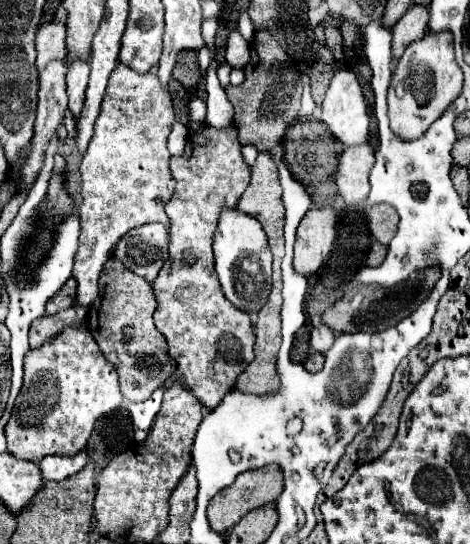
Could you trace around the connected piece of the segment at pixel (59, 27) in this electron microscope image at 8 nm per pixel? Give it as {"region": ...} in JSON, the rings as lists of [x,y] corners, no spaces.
{"region":[[[45,23],[37,29],[35,37],[35,49],[37,49],[37,71],[45,71],[49,61],[53,59],[65,59],[65,25],[63,23]]]}

